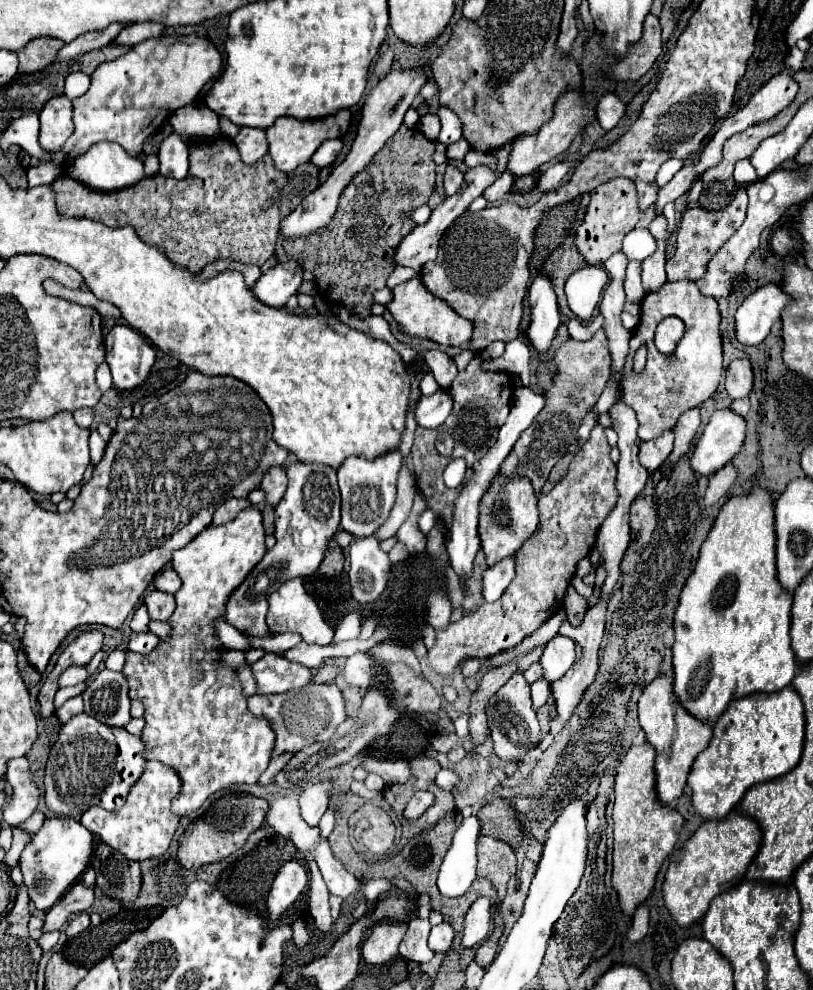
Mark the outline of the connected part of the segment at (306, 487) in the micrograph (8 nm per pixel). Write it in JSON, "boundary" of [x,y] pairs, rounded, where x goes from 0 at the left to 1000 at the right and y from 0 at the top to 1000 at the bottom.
{"boundary":[[[364,467],[352,473],[354,495],[339,511],[339,552],[310,574],[300,590],[278,606],[278,628],[298,640],[327,642],[327,604],[344,594],[347,588],[367,582],[381,582],[391,576],[399,564],[401,545],[416,537],[418,531],[418,497],[413,489],[413,475],[399,469]]]}

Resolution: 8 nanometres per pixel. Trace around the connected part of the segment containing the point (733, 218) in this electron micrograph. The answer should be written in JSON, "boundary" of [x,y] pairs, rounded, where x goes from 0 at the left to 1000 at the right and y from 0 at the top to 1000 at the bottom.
{"boundary":[[[910,188],[903,194],[903,202],[883,214],[871,214],[866,210],[846,210],[836,230],[831,234],[834,246],[831,246],[831,255],[829,259],[819,265],[819,277],[822,277],[822,285],[831,285],[831,283],[859,283],[866,279],[868,275],[868,267],[876,261],[876,257],[910,230],[910,226],[918,220],[918,208],[920,208],[920,196],[918,192]]]}

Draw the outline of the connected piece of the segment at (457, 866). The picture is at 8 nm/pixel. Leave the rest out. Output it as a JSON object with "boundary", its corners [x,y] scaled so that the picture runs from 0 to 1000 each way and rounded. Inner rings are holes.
{"boundary":[[[588,824],[568,828],[558,840],[556,855],[551,857],[539,883],[539,897],[549,907],[571,905],[585,889],[585,846],[590,842]]]}

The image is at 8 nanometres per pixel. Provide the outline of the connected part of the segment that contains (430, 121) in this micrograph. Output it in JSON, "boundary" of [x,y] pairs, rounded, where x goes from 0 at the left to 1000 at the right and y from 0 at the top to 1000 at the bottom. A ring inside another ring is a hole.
{"boundary":[[[524,115],[524,117],[517,119],[514,129],[517,129],[517,133],[519,133],[526,141],[536,141],[536,139],[539,139],[539,133],[541,133],[541,121],[539,121],[536,115]]]}

